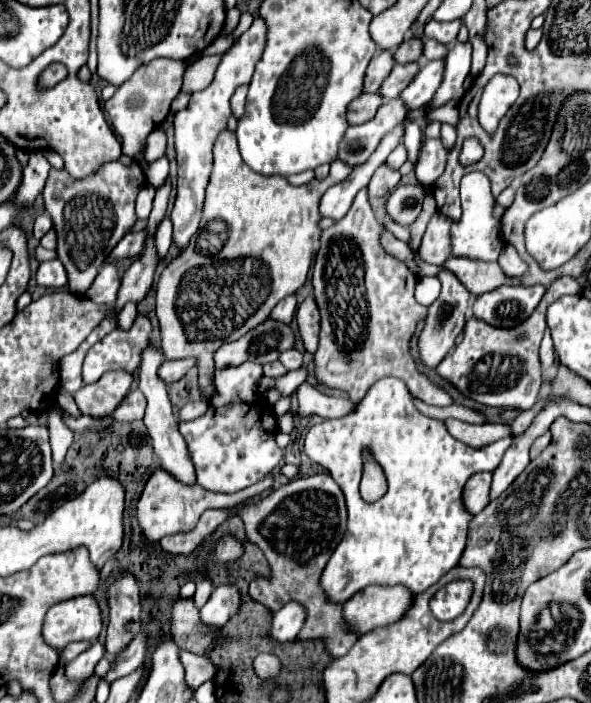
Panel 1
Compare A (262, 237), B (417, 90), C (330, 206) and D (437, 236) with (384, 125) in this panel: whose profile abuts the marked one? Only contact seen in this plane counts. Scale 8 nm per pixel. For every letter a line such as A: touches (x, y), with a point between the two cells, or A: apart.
A: touches (346, 162)
B: touches (403, 102)
C: touches (378, 144)
D: apart

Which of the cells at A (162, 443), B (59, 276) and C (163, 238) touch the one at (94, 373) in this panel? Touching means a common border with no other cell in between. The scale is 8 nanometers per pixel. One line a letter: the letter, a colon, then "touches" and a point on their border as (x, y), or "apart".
A: touches (141, 351)
B: apart
C: apart

